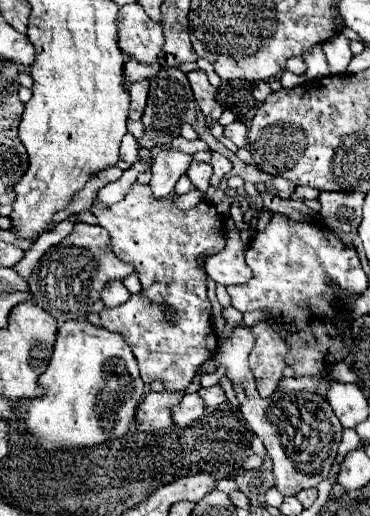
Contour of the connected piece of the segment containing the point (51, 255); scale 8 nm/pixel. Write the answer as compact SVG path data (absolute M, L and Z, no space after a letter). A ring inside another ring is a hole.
M76 222L72 234L68 234L58 246L52 246L34 266L28 284L30 284L30 292L32 298L36 300L36 304L40 304L42 308L46 308L46 312L50 312L58 322L66 322L66 320L78 320L82 316L88 314L90 306L100 300L100 292L102 288L112 282L112 280L124 280L126 276L130 276L134 272L132 264L122 262L110 248L110 234L98 226L98 224L86 224L86 222Z

